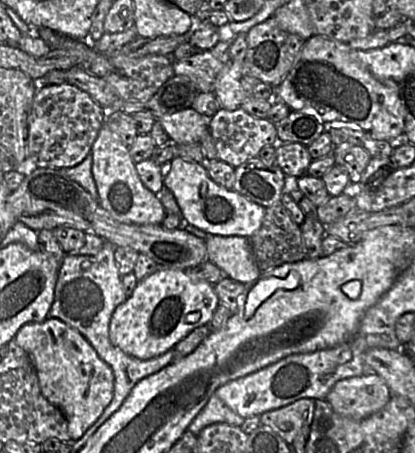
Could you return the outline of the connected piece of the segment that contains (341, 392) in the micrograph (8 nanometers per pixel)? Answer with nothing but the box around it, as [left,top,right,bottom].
[326,371,392,420]

